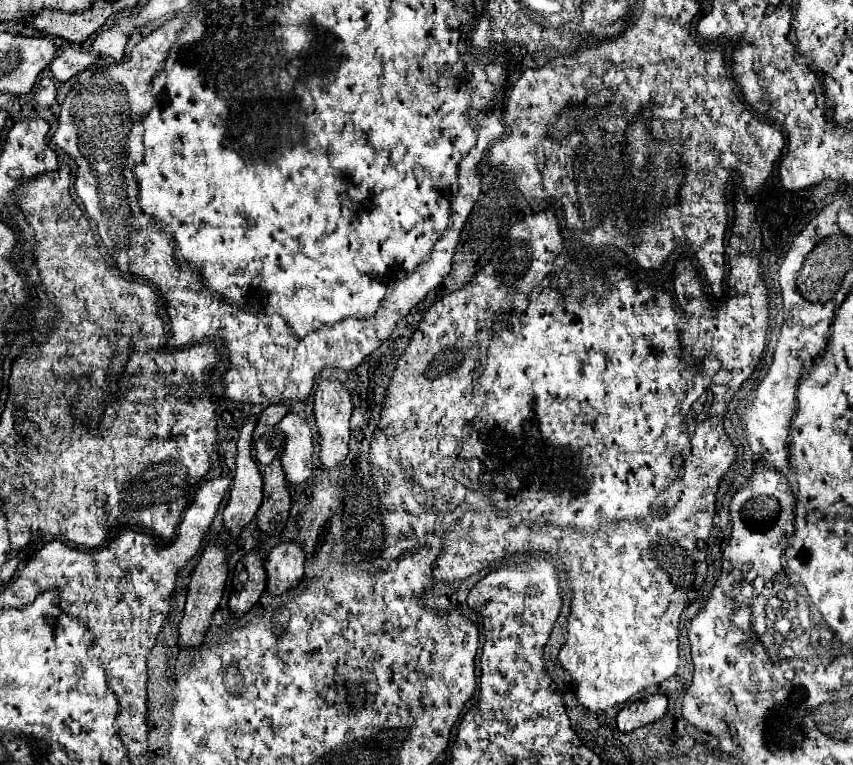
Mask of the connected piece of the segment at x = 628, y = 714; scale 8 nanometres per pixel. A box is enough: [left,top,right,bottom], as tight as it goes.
[617,695,667,733]

